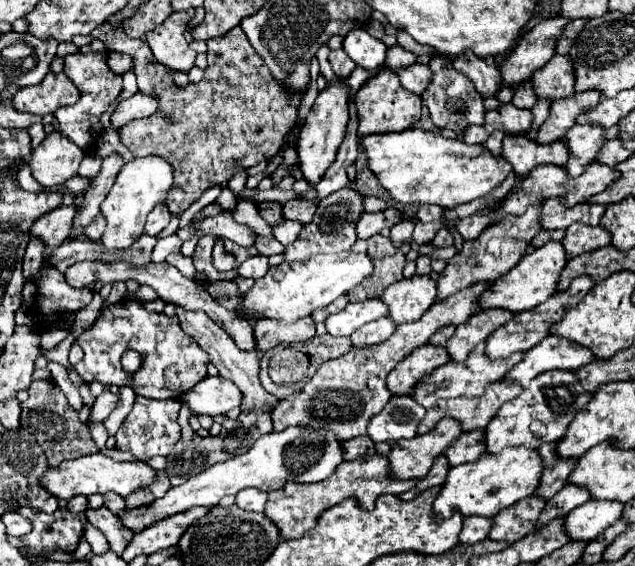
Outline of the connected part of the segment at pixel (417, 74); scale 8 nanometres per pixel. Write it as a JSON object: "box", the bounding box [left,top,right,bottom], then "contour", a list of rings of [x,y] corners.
{"box":[397,64,433,94],"contour":[[[411,64],[407,68],[399,68],[397,74],[401,78],[403,88],[413,94],[423,94],[433,78],[433,72],[429,70],[429,66],[423,66],[423,64]]]}

